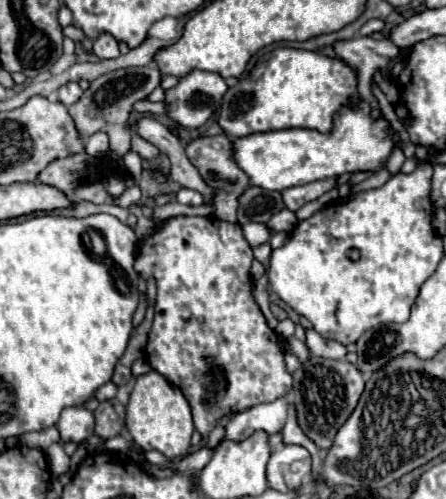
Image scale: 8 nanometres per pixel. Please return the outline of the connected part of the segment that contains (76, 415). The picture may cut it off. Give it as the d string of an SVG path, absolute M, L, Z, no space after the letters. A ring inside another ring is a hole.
M71 407L63 409L59 421L57 421L61 443L81 443L93 435L95 429L95 417L85 407Z

